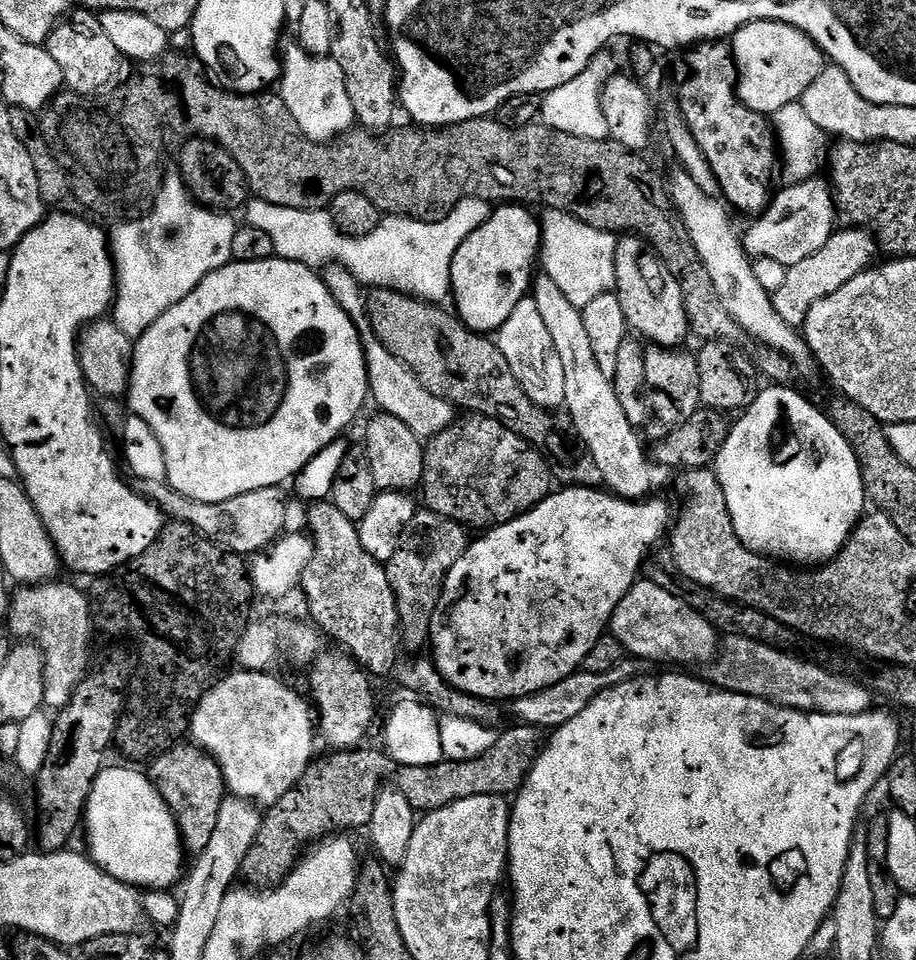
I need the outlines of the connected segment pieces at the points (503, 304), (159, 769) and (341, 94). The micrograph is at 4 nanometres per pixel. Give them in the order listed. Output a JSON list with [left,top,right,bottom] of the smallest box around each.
[[452,202,541,334],[150,742,226,854],[278,42,358,145]]

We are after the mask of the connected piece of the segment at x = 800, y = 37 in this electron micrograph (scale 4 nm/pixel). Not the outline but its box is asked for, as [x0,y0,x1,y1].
[730,20,826,114]

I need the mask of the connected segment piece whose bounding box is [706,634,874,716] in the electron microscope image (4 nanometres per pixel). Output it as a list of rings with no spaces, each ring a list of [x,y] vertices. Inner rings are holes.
[[[735,634],[725,640],[728,641],[719,645],[716,659],[706,668],[708,683],[723,691],[762,698],[783,708],[796,708],[800,712],[821,712],[831,716],[857,716],[873,707],[873,693],[865,685],[864,689],[844,676],[827,672],[820,664],[811,664],[800,656],[791,656],[783,647]]]

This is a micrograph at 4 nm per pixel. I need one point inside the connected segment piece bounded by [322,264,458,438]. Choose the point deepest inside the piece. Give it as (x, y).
(396, 389)

